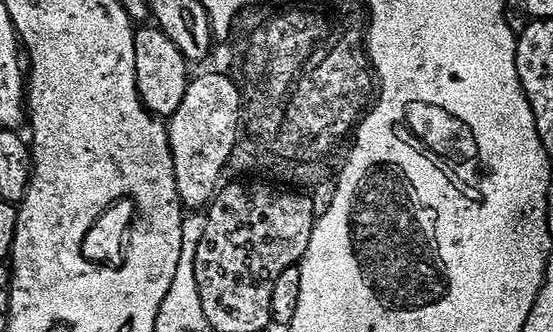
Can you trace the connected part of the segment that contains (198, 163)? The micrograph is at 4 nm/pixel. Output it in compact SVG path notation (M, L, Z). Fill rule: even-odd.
M227 72L200 73L189 80L186 95L182 95L182 103L167 118L168 146L174 159L174 183L180 196L181 206L204 207L212 200L218 186L221 184L220 172L225 172L228 156L236 142L236 130L242 116L242 106L239 87Z

